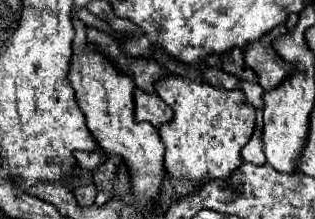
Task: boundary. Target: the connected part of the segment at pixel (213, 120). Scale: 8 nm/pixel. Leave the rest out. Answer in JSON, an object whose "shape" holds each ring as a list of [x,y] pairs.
{"shape":[[[165,75],[155,83],[155,93],[173,109],[173,119],[157,127],[161,141],[165,145],[165,169],[171,177],[171,183],[179,197],[195,193],[203,181],[211,179],[229,179],[235,169],[243,163],[241,149],[247,145],[253,127],[255,127],[255,107],[243,97],[241,89],[219,89],[205,81],[193,81],[181,75]]]}

